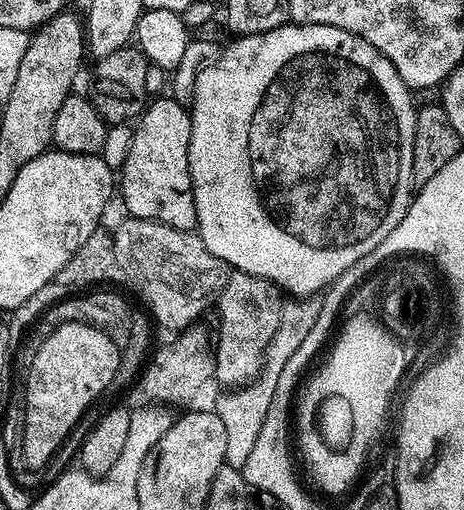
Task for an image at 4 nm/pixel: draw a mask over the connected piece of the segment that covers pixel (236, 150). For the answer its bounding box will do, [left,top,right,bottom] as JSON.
[188,24,416,295]

